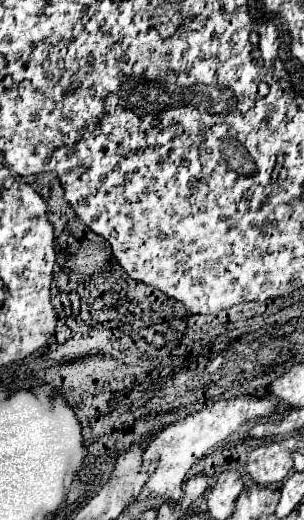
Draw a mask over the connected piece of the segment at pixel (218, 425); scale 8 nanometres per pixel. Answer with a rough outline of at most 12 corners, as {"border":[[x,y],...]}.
{"border":[[243,395],[167,425],[143,453],[149,497],[177,503],[195,459],[273,401]]}

